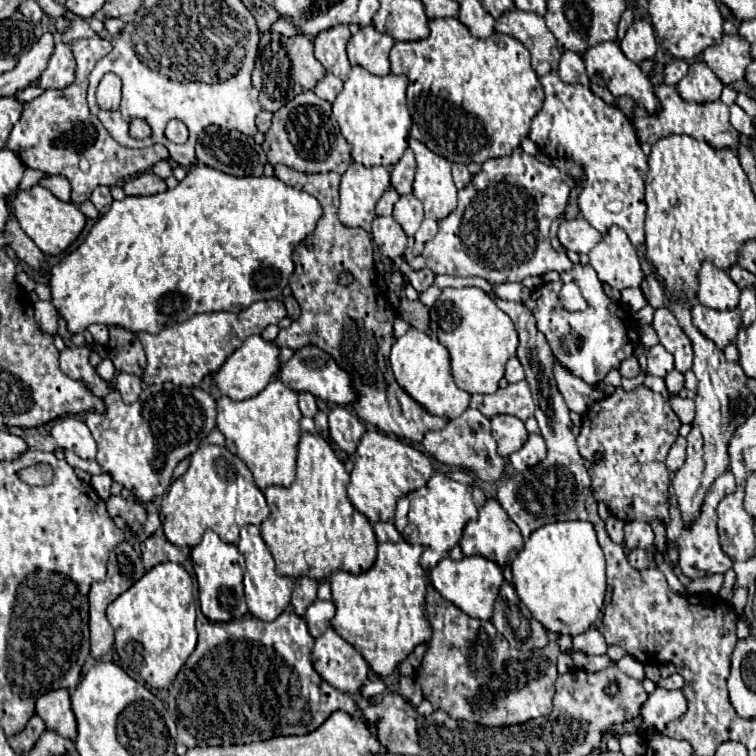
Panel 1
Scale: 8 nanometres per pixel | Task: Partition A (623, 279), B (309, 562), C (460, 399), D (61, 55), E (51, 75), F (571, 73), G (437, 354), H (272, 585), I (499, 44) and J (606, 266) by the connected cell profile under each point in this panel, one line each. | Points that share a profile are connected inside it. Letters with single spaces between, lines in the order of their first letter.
A J
B
C G
D E
F
H
I

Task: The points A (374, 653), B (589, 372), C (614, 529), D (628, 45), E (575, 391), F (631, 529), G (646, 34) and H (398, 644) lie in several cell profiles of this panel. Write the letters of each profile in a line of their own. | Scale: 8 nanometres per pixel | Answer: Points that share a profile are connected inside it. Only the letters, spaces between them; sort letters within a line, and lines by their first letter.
A H
B
C
D G
E
F

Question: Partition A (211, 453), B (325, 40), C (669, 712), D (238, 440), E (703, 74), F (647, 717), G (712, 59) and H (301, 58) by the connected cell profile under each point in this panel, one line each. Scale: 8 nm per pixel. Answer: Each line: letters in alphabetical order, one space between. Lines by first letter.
A
B
C F
D
E
G
H

